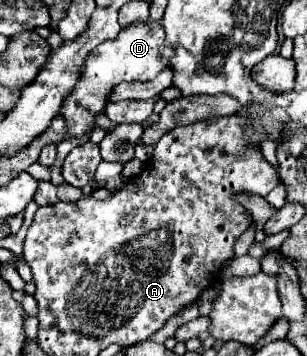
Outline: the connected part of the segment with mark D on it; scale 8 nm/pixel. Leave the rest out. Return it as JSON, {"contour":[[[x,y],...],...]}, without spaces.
{"contour":[[[161,20],[159,22],[135,22],[119,32],[115,40],[103,42],[95,48],[95,54],[87,58],[87,66],[83,66],[83,78],[75,84],[75,90],[67,96],[67,102],[61,106],[61,114],[67,120],[69,136],[81,136],[95,128],[95,114],[101,112],[107,104],[107,94],[113,86],[123,82],[145,82],[157,78],[167,66],[169,60],[175,56],[175,48],[165,44],[165,30]]]}

